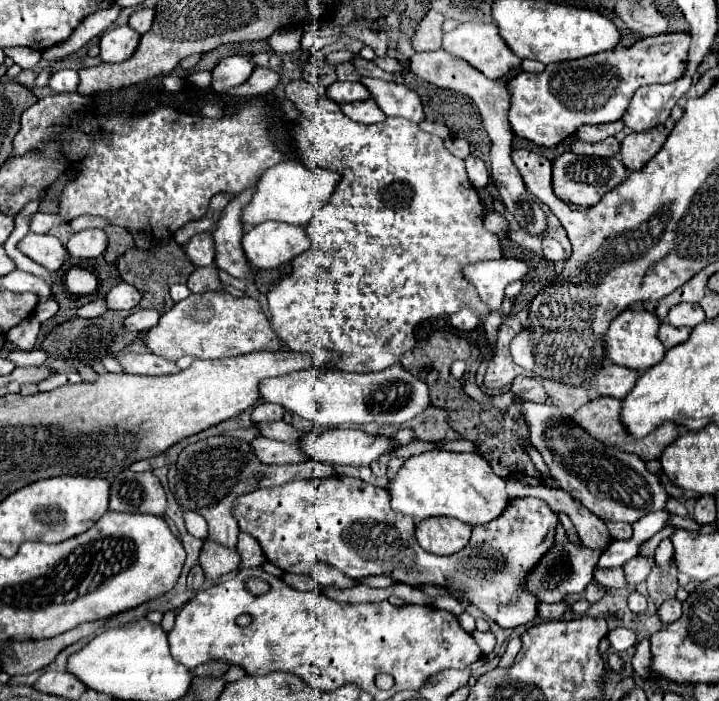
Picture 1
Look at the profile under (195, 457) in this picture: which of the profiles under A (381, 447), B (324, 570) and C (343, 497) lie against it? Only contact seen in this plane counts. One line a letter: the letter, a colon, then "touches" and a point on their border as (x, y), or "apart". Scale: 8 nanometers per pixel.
A: touches (321, 460)
B: apart
C: touches (272, 486)

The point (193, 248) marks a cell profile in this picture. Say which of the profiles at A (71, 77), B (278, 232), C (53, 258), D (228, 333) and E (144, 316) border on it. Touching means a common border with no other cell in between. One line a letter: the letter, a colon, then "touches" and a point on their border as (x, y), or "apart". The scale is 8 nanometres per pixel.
A: apart
B: apart
C: apart
D: apart
E: apart

